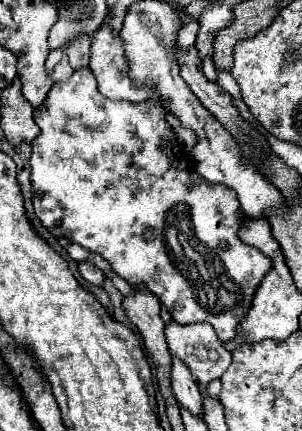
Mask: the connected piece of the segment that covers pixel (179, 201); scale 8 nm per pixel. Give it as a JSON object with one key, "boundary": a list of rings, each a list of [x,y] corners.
{"boundary":[[[90,66],[78,68],[64,82],[56,82],[52,86],[52,90],[48,92],[46,102],[38,110],[34,110],[34,120],[40,126],[40,134],[32,140],[32,158],[30,158],[30,182],[32,182],[34,212],[36,212],[38,220],[54,236],[64,236],[70,242],[76,242],[82,248],[102,256],[106,262],[110,262],[114,272],[120,278],[124,278],[126,282],[130,282],[130,284],[140,284],[142,282],[154,296],[158,296],[158,300],[166,308],[170,308],[176,322],[180,322],[180,324],[208,322],[216,330],[218,338],[224,344],[228,344],[236,336],[236,328],[242,322],[242,318],[246,316],[258,284],[262,282],[262,278],[270,270],[270,260],[266,260],[266,256],[262,256],[262,252],[258,252],[256,248],[244,244],[238,238],[242,210],[240,210],[240,202],[236,198],[236,192],[222,186],[222,184],[210,184],[204,178],[200,178],[192,168],[188,168],[186,152],[180,144],[176,144],[178,142],[176,134],[172,132],[172,126],[166,122],[166,116],[168,116],[168,112],[160,104],[158,98],[150,98],[146,102],[128,102],[128,100],[104,98],[98,90],[98,82],[96,82]]]}

